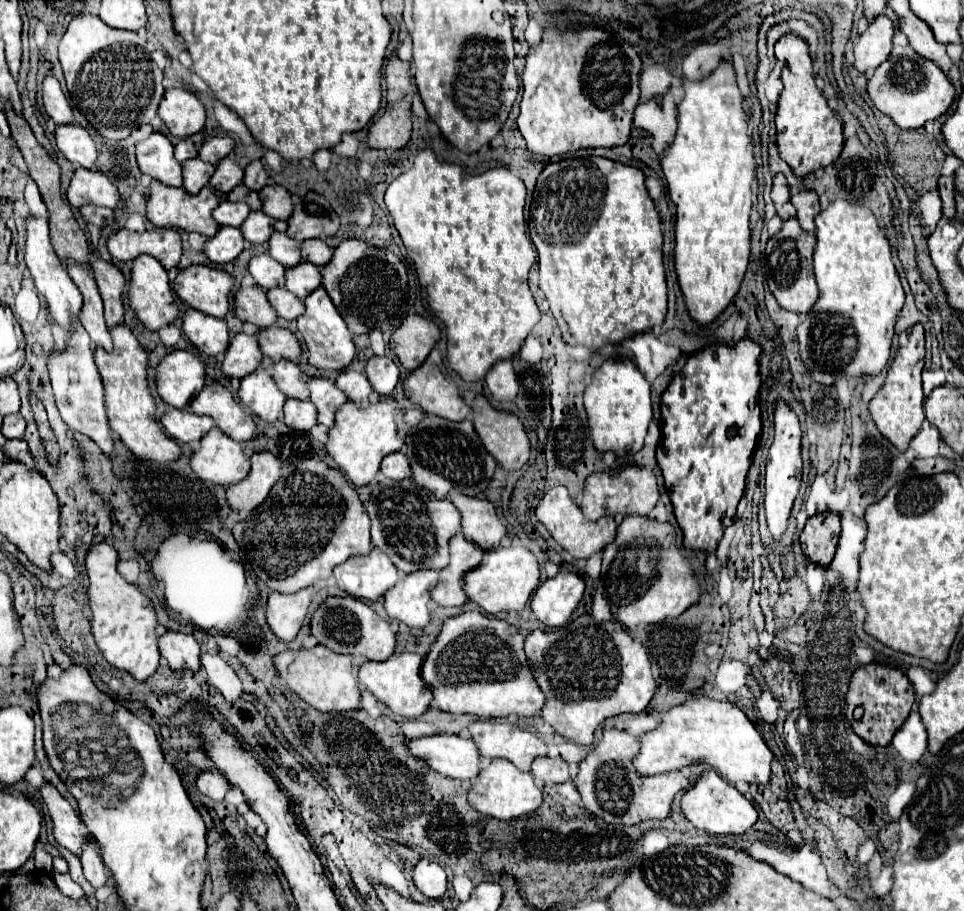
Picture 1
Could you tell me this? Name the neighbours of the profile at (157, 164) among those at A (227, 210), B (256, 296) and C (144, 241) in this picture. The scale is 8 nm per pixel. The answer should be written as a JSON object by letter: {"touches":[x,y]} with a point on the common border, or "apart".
{"A":"apart","B":"apart","C":"apart"}

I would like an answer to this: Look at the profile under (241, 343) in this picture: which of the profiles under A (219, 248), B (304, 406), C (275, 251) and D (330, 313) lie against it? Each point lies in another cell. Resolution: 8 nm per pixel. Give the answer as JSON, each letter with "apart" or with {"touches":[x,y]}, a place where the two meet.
{"A":"apart","B":"apart","C":"apart","D":"apart"}

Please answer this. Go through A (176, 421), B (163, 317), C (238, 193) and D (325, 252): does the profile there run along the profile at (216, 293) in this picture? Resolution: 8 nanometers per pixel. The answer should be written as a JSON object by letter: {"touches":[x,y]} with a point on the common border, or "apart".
{"A":"apart","B":{"touches":[172,291]},"C":"apart","D":"apart"}

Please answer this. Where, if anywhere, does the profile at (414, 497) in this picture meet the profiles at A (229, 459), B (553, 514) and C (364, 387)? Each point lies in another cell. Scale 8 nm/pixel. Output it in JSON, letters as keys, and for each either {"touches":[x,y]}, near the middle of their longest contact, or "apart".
{"A":"apart","B":"apart","C":"apart"}

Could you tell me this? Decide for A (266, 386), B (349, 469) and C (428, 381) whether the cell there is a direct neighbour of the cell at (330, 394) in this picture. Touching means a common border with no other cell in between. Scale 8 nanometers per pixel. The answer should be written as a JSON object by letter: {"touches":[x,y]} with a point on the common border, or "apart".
{"A":"apart","B":{"touches":[334,414]},"C":"apart"}

